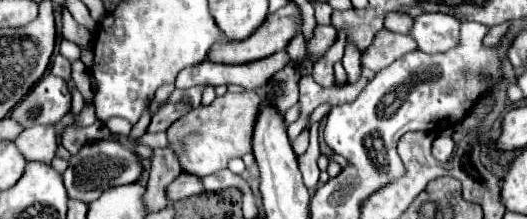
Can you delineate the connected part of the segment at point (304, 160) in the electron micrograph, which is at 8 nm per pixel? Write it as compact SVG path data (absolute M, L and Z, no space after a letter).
M315 123L309 130L310 143L308 151L298 157L300 171L302 171L302 177L304 177L304 185L306 185L308 189L314 189L314 187L316 187L318 175L320 175L320 169L318 169L318 165L316 165L316 161L318 161L320 157L318 131L319 123Z

